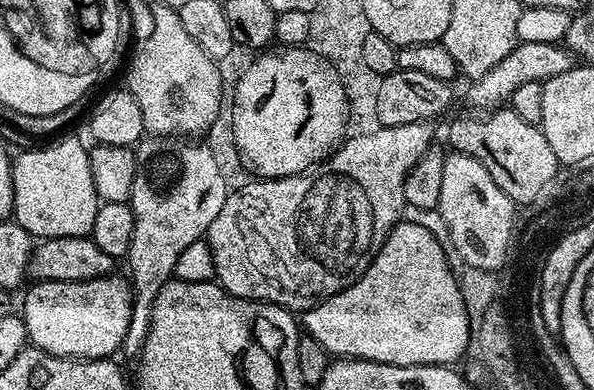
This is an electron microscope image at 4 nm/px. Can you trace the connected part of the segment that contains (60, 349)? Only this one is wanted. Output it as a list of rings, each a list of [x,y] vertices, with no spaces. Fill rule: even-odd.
[[[111,274],[108,276],[97,276],[94,280],[77,280],[76,282],[60,282],[59,280],[39,280],[37,282],[31,283],[31,288],[25,289],[26,301],[22,304],[22,309],[20,309],[20,315],[22,321],[26,323],[26,334],[29,343],[35,348],[44,350],[48,354],[53,356],[66,356],[70,360],[105,360],[107,358],[113,357],[119,349],[122,347],[122,340],[126,337],[126,331],[128,330],[128,322],[132,316],[132,306],[134,301],[132,299],[132,284],[125,275],[118,276],[119,274]]]

